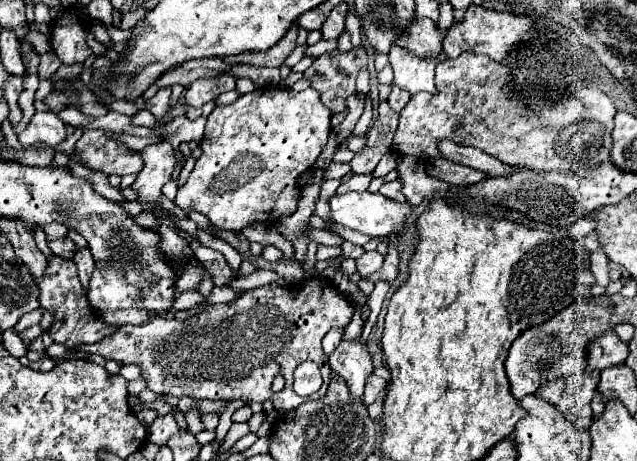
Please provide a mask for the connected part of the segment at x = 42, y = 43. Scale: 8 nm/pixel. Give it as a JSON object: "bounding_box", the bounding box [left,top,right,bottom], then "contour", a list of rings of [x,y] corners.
{"bounding_box":[25,30,52,54],"contour":[[[30,30],[29,33],[25,37],[26,41],[29,41],[37,52],[43,54],[52,49],[52,43],[50,36],[45,34],[41,34],[35,30]]]}

